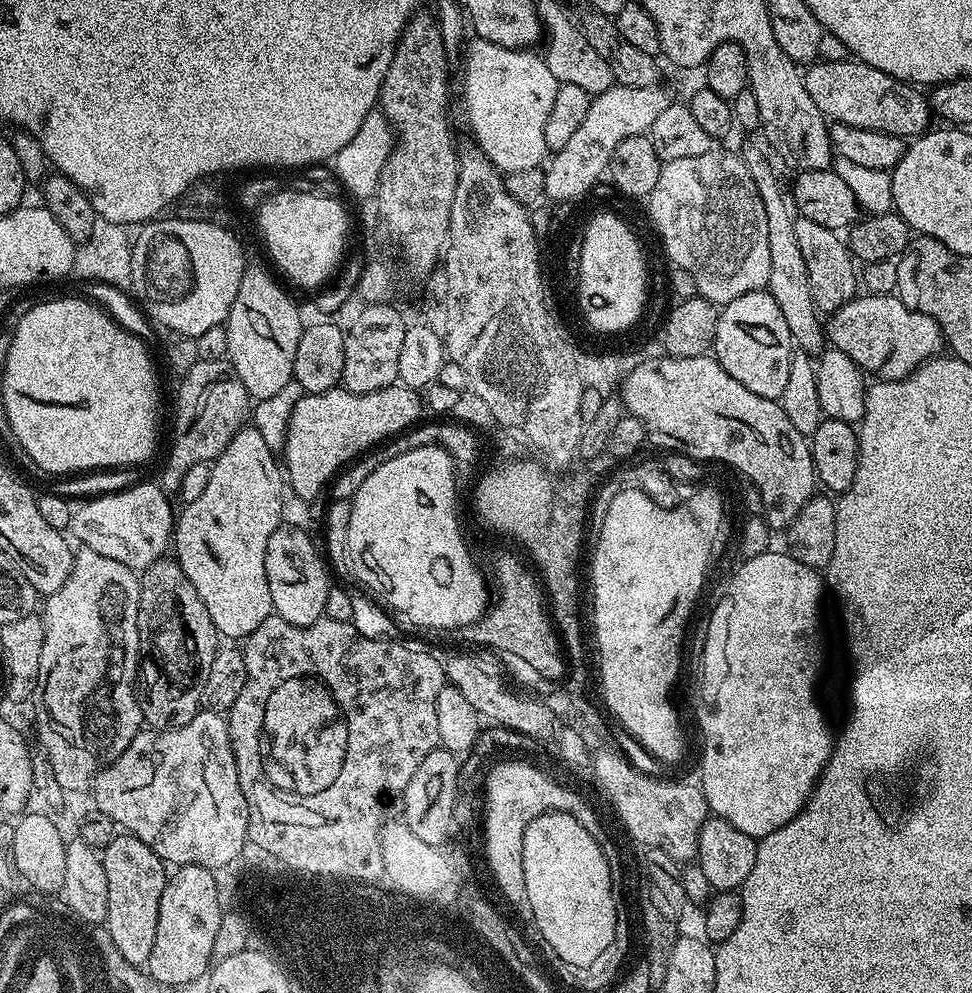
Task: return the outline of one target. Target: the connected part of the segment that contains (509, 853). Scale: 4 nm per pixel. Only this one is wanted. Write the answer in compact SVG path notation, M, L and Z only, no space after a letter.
M508 764L508 767L497 768L491 780L491 811L488 820L488 852L492 867L496 869L500 887L505 888L508 899L516 908L528 912L530 898L526 894L526 874L522 870L522 838L526 834L526 826L543 812L551 812L557 806L559 811L570 814L586 826L591 836L603 837L604 828L596 817L596 812L575 792L567 788L566 783L559 780L547 780L540 772L532 771L521 764Z

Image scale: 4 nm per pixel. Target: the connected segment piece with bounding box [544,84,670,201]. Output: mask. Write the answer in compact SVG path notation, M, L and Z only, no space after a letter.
M660 84L641 88L613 86L595 93L586 110L586 118L582 118L582 126L578 126L578 130L574 130L572 137L566 141L566 146L555 149L554 155L547 161L544 168L545 197L549 201L576 200L586 195L599 182L600 175L609 171L618 142L647 134L669 102L670 96Z

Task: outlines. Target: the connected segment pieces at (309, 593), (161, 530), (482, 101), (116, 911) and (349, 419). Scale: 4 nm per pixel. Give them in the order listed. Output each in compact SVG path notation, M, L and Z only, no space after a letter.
M281 526L270 534L270 542L266 542L266 582L270 582L270 598L275 615L286 618L286 622L294 622L294 626L310 626L315 620L321 619L326 613L328 591L334 587L333 581L328 581L328 572L330 576L330 568L321 549L320 552L316 549L315 542L302 529Z
M139 482L120 492L85 499L72 513L71 535L76 535L83 547L106 554L106 558L114 558L114 562L122 562L128 568L150 567L167 553L164 552L167 548L169 551L174 536L174 512L172 516L169 493L156 484Z
M479 38L473 41L464 52L460 100L464 103L464 120L476 139L475 147L504 174L541 167L550 152L546 146L546 126L550 110L554 110L554 98L558 98L561 84L554 78L554 74L550 74L550 66L546 66L543 55L536 53L535 56L535 51L498 46Z
M117 834L102 849L102 855L110 890L106 927L127 962L147 965L150 950L154 950L154 934L158 934L158 902L162 902L166 865L150 846L146 846L146 842L127 834Z
M395 382L388 387L379 389L374 393L356 394L346 390L342 386L337 386L331 388L329 391L305 393L304 395L301 395L300 400L294 406L294 410L291 411L290 422L287 424L287 438L282 449L282 456L284 455L286 458L286 462L284 461L286 480L291 493L293 490L293 492L302 500L314 499L321 492L323 486L325 489L325 486L337 475L337 472L341 471L348 463L351 463L356 457L359 457L362 453L369 451L376 445L401 435L404 431L407 431L409 428L418 424L419 420L423 417L421 414L424 414L424 403L421 393L417 389L408 388L399 382Z

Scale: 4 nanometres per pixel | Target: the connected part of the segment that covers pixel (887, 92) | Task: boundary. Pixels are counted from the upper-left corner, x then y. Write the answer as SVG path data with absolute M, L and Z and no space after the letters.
M855 58L842 62L817 59L807 65L803 77L806 94L829 121L905 138L923 136L929 131L929 97L925 93L923 96L917 85L904 84L890 74L882 74L882 70L874 70L874 66Z

